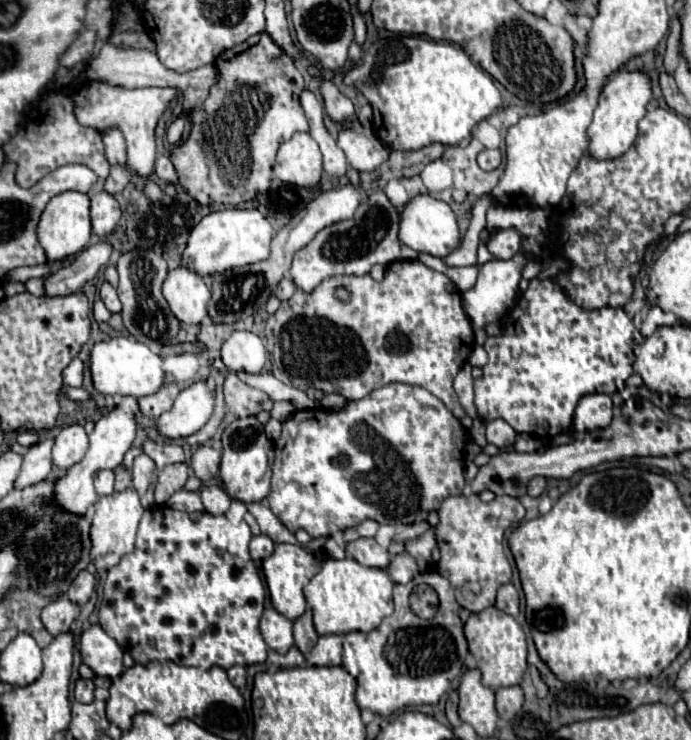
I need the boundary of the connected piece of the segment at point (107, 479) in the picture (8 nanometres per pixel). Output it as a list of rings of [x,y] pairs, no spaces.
[[[100,471],[94,479],[94,487],[98,495],[114,493],[114,471]]]

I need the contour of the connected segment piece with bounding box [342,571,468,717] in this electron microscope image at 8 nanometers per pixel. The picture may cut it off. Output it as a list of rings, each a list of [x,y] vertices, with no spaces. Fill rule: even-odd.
[[[438,571],[420,573],[406,585],[394,585],[394,613],[390,617],[386,617],[370,633],[348,633],[348,635],[344,635],[342,667],[350,675],[354,675],[354,679],[358,681],[358,689],[356,689],[358,707],[370,709],[372,713],[378,713],[382,717],[390,717],[392,713],[396,713],[398,709],[404,709],[404,707],[416,707],[416,705],[424,705],[424,703],[436,705],[440,701],[440,697],[450,689],[450,683],[460,675],[462,661],[468,653],[466,637],[464,637],[464,631],[462,631],[464,623],[460,621],[458,613],[460,613],[460,605],[454,599],[454,589],[450,587],[450,583]],[[418,583],[430,585],[438,593],[438,599],[440,599],[438,613],[428,621],[420,619],[410,609],[408,599],[410,599],[410,593],[414,591],[414,587]]]

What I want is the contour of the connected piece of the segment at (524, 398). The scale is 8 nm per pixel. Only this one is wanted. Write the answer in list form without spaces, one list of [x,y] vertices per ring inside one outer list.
[[[532,279],[528,289],[520,295],[516,307],[510,311],[506,323],[504,323],[504,333],[498,335],[498,337],[488,337],[486,343],[484,343],[484,349],[488,353],[488,363],[482,367],[482,377],[474,381],[474,403],[476,403],[476,411],[478,411],[478,417],[482,421],[492,421],[492,419],[504,419],[508,421],[516,433],[536,433],[536,435],[546,435],[550,431],[550,437],[558,435],[558,433],[570,433],[570,427],[572,427],[572,415],[574,415],[574,407],[578,403],[580,397],[584,395],[590,395],[590,393],[606,393],[606,395],[612,395],[614,391],[622,391],[624,389],[624,383],[626,379],[630,377],[630,373],[634,373],[632,365],[634,365],[634,347],[640,345],[644,341],[644,337],[640,335],[640,331],[632,325],[632,321],[628,319],[628,315],[624,313],[624,309],[610,309],[610,307],[604,307],[604,309],[598,309],[598,311],[582,311],[572,299],[566,297],[566,293],[552,281],[552,279],[546,279],[546,281],[538,281],[538,279]]]

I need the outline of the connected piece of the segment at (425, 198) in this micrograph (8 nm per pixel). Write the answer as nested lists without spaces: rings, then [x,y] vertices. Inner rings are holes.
[[[418,193],[414,195],[402,215],[400,215],[400,233],[398,239],[408,245],[414,251],[420,253],[428,253],[428,255],[436,255],[436,257],[446,257],[456,245],[458,245],[458,225],[456,225],[456,215],[454,211],[448,207],[446,201],[434,199],[428,193]]]

